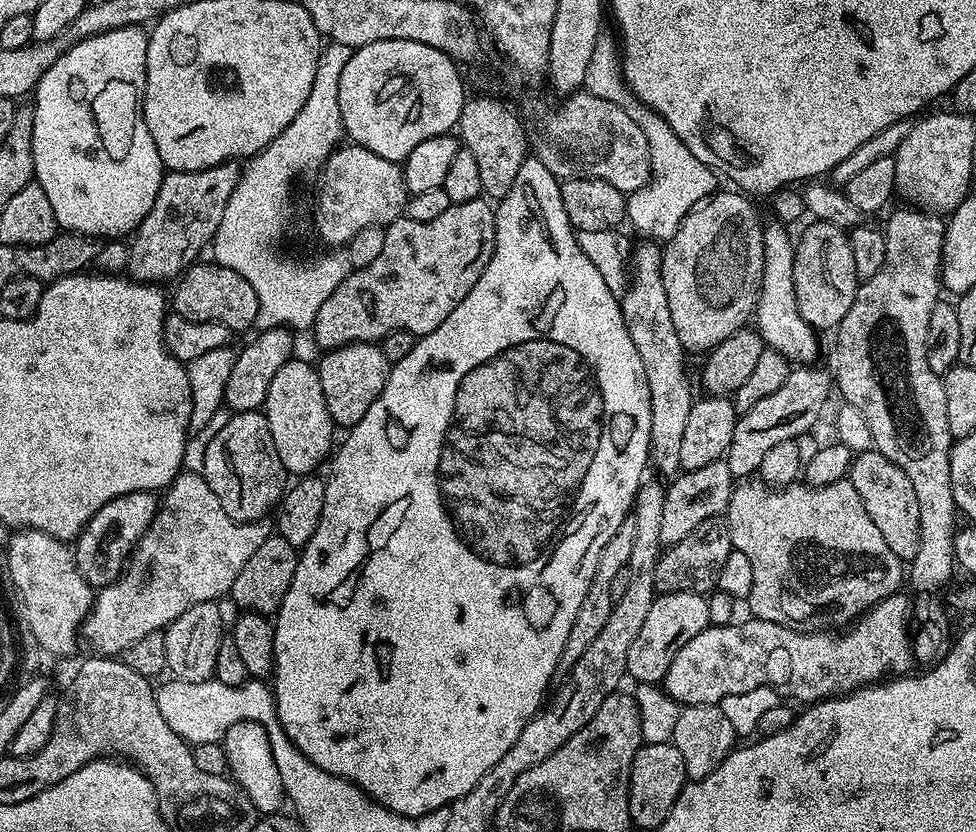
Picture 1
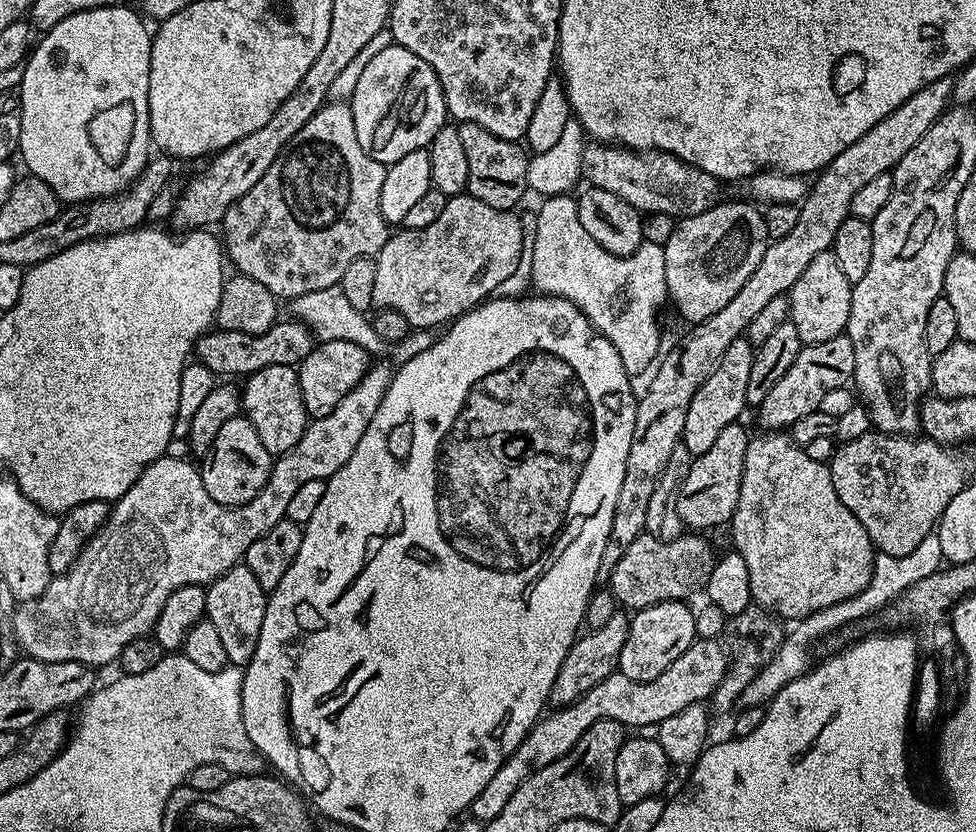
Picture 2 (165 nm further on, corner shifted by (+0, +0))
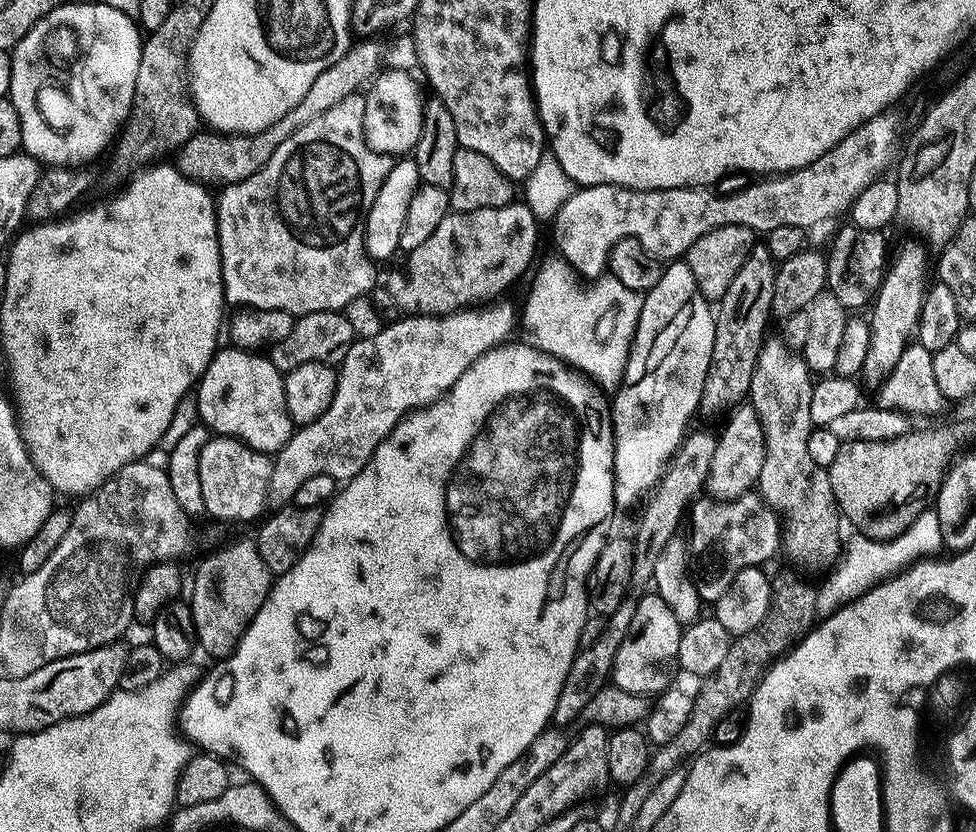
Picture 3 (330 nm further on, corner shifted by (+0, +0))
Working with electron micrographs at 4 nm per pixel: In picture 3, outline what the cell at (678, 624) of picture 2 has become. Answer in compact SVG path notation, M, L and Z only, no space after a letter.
M649 594L649 596L637 599L635 603L634 618L631 619L626 636L622 639L622 644L617 650L610 680L615 687L626 690L630 694L651 697L669 687L673 683L672 675L677 675L676 659L679 654L682 625L678 618L674 618L674 610L670 610L670 606L666 606L666 602L662 602L662 598L658 595Z

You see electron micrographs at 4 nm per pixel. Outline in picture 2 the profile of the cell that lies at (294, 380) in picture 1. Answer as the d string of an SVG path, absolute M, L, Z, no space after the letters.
M266 366L247 377L242 384L242 412L254 430L258 430L262 446L266 446L273 458L289 452L310 423L308 411L302 402L302 390L298 386L297 369L293 366Z

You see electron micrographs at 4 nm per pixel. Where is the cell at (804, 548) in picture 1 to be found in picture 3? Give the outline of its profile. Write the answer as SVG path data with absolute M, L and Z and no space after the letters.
M765 339L756 359L754 378L750 382L750 403L758 414L758 422L762 426L766 442L766 458L762 462L758 495L775 513L782 525L783 554L788 555L797 564L795 565L797 569L805 568L808 572L820 572L823 568L831 569L842 556L842 540L840 544L842 517L840 509L836 506L834 490L830 490L828 469L818 466L818 462L810 458L810 450L806 447L814 427L810 418L810 394L813 383L813 373L804 359L791 353L781 339Z

